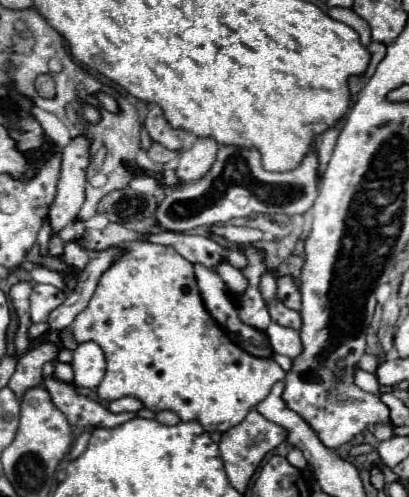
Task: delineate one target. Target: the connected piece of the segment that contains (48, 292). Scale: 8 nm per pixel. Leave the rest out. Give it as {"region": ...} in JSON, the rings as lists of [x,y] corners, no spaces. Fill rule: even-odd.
{"region":[[[36,284],[30,296],[32,322],[46,322],[48,314],[66,300],[66,294],[50,284]]]}

